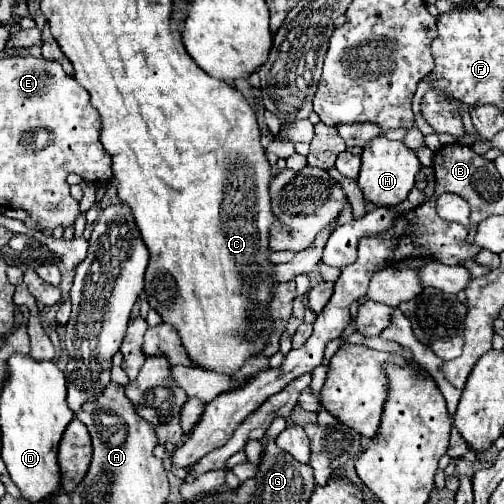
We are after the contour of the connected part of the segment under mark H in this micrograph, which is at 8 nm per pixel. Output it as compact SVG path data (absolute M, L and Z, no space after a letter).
M379 136L371 140L361 154L361 172L357 184L367 202L373 202L375 206L393 208L399 202L407 200L411 188L415 186L415 174L419 170L421 170L421 162L413 150L409 150L403 142L393 142L387 140L385 136Z

